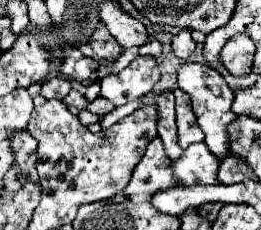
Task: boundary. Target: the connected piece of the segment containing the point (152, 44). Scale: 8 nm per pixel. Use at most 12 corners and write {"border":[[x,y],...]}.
{"border":[[149,34],[139,54],[159,56],[161,42]]}

